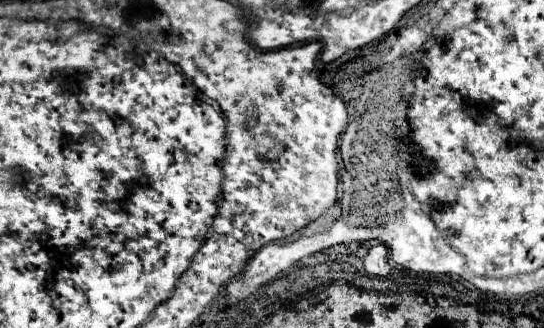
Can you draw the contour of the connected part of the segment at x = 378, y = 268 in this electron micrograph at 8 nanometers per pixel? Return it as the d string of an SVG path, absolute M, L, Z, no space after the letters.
M373 245L365 257L365 271L369 275L377 275L377 277L387 277L391 271L389 265L389 251L385 245Z

